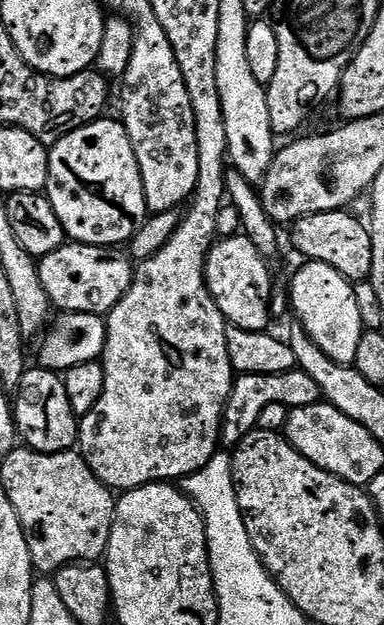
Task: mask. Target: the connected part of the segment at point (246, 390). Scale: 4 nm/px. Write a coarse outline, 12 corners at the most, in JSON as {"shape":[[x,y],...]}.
{"shape":[[297,367],[236,376],[219,428],[239,445],[269,403],[318,405],[317,383]]}

